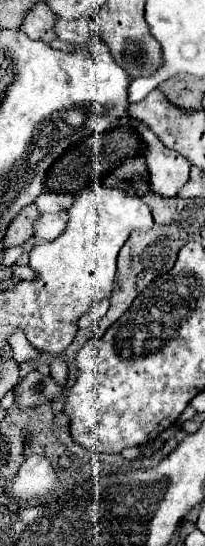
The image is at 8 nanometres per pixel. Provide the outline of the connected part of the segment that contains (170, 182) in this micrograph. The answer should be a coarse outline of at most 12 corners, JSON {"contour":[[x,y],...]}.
{"contour":[[131,121],[143,141],[149,181],[171,199],[189,179],[189,161],[167,149],[151,129]]}

